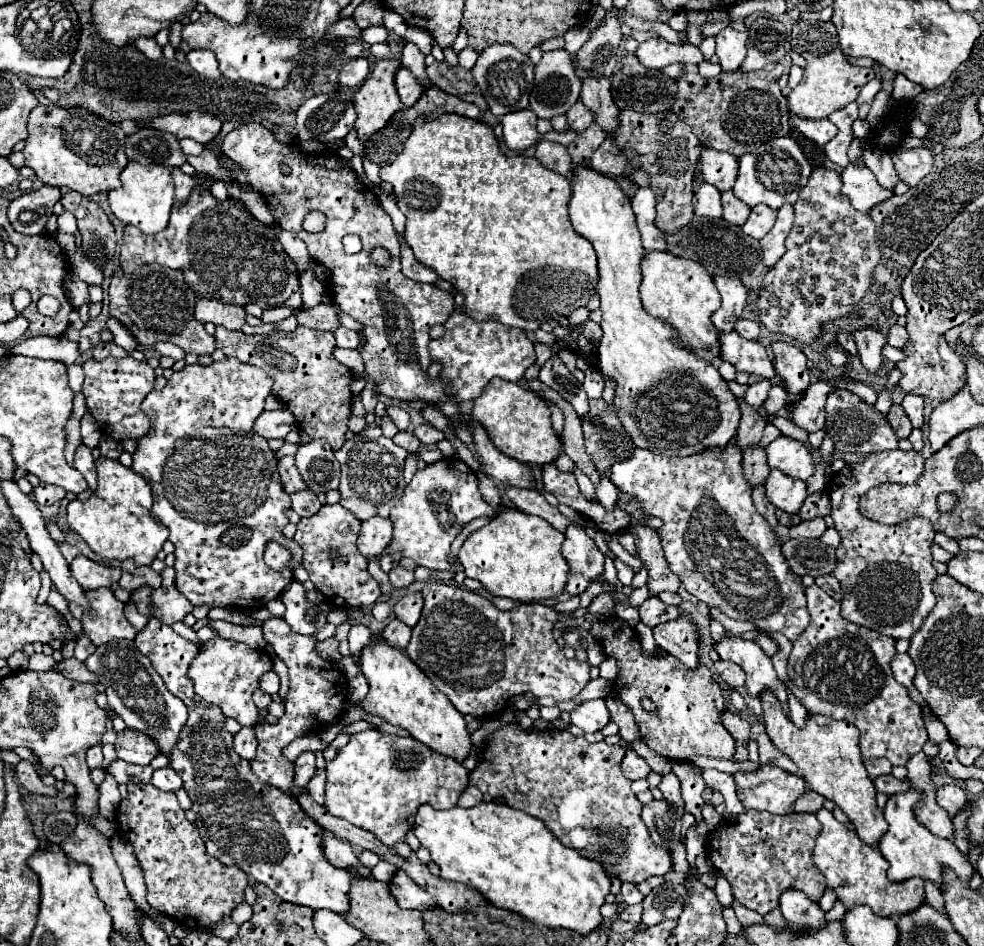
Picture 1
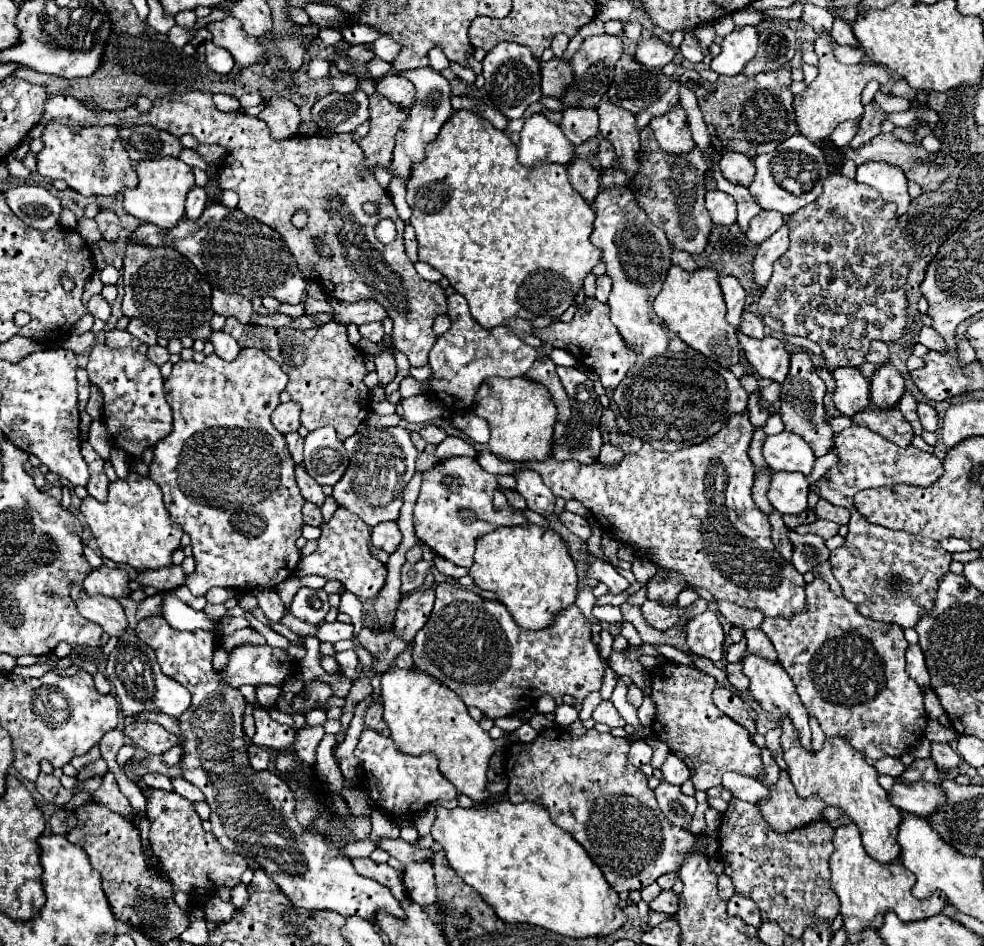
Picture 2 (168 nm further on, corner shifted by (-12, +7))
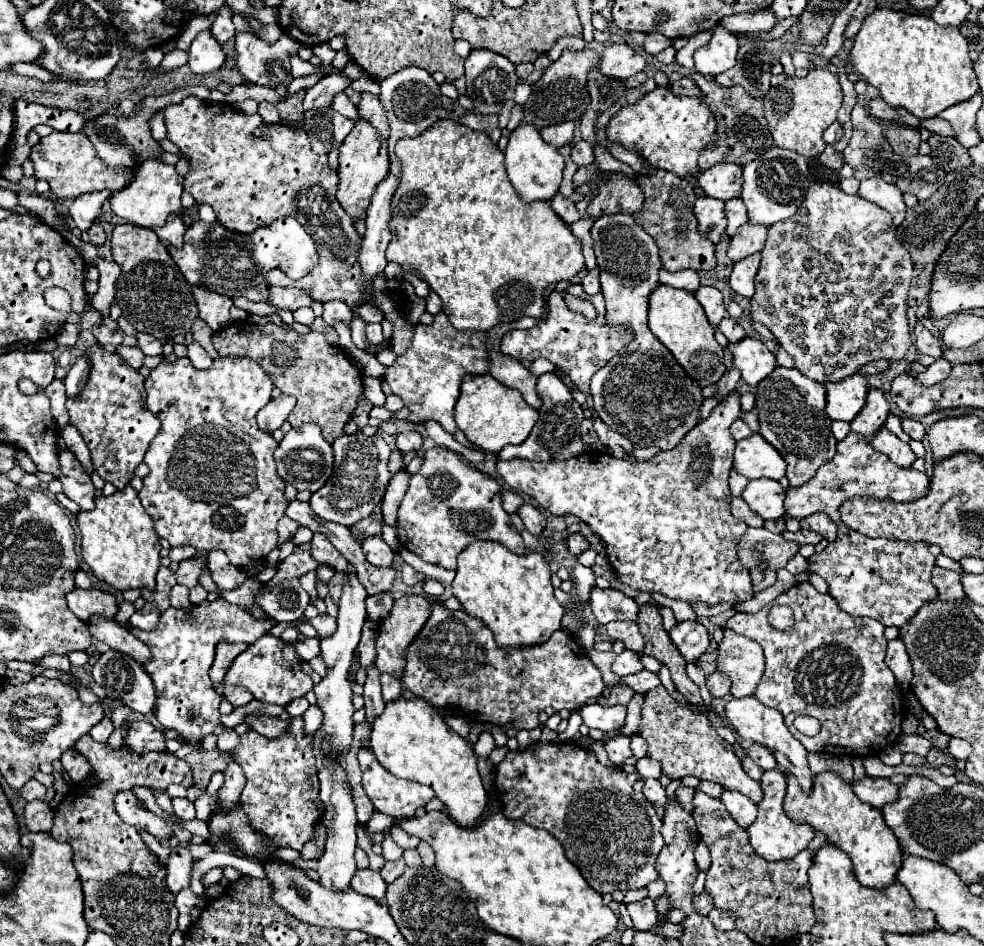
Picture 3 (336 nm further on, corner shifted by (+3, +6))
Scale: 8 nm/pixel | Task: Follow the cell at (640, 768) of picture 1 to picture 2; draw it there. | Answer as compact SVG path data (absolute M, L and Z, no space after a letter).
M644 739L634 741L634 743L632 743L632 749L630 749L630 753L628 753L628 759L630 759L630 763L636 765L636 767L648 765L650 759L652 759L652 747L650 747Z

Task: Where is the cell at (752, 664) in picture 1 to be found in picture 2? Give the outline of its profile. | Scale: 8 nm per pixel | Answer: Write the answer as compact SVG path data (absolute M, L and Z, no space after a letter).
M746 655L742 659L742 665L744 665L744 675L750 677L750 687L748 691L752 693L752 697L760 703L760 707L768 713L770 719L776 719L780 721L784 715L788 715L794 723L794 727L798 729L800 733L800 741L802 745L810 751L812 745L810 745L810 725L808 725L808 711L806 707L802 705L798 693L796 693L796 685L794 681L788 677L788 673L784 671L784 667L778 663L778 661L770 661L766 657L760 657L760 655Z

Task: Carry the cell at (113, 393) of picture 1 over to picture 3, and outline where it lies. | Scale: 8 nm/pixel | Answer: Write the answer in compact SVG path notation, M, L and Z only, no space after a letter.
M97 344L93 348L85 350L85 356L91 358L91 374L89 374L89 380L83 386L83 390L75 398L67 398L69 424L73 428L77 428L81 432L83 440L87 442L87 446L91 450L95 472L105 482L111 482L117 490L121 490L131 482L133 470L137 468L137 464L143 462L143 456L145 456L151 440L159 432L159 420L157 420L157 416L153 416L153 412L149 412L149 408L145 404L143 376L135 368L131 368L119 354L111 354Z

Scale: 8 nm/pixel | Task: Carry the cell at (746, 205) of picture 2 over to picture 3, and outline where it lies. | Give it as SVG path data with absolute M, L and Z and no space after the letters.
M739 198L739 200L729 200L729 202L725 202L725 216L727 216L727 220L729 220L725 232L727 232L729 236L733 236L735 230L747 222L745 204L741 204L741 198Z

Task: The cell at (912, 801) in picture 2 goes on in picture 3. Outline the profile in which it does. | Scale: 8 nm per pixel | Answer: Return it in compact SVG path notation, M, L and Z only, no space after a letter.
M861 778L853 780L853 792L857 794L859 800L881 808L893 800L897 800L897 786L891 784L887 778Z

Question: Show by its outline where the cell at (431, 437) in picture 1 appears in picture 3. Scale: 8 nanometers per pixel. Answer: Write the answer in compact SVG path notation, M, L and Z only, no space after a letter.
M409 430L409 432L403 432L397 436L397 448L401 452L413 452L413 450L417 452L421 448L421 444L423 444L423 438L415 430Z

